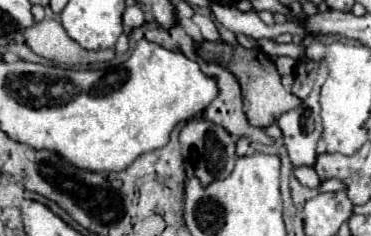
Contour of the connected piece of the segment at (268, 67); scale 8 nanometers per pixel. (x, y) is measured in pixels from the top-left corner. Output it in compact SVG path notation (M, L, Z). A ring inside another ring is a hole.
M213 42L211 52L207 52L207 58L227 64L227 68L231 68L231 72L235 72L235 76L239 76L239 84L243 88L243 106L245 106L247 120L251 126L267 128L267 126L275 124L275 120L283 112L289 112L301 104L301 100L281 84L281 76L279 76L275 64L269 62L267 56L257 48L249 50L249 48L231 46L225 42Z

